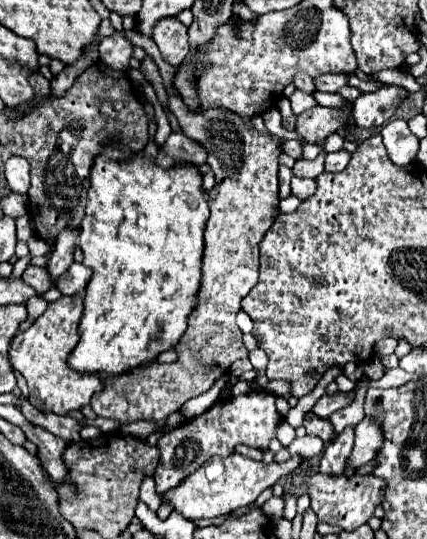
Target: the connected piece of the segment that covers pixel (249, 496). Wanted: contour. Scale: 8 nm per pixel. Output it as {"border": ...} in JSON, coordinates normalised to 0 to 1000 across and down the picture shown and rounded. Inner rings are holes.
{"border":[[[546,840],[527,852],[499,848],[489,852],[471,870],[461,870],[452,881],[443,881],[429,896],[391,911],[382,922],[405,933],[405,944],[424,948],[433,963],[504,963],[513,955],[532,955],[560,941],[578,941],[597,933],[607,915],[625,904],[639,904],[653,889],[672,885],[681,874],[691,874],[705,863],[710,848],[686,844],[663,859],[630,859],[593,855],[583,848],[569,848],[560,840]]]}

